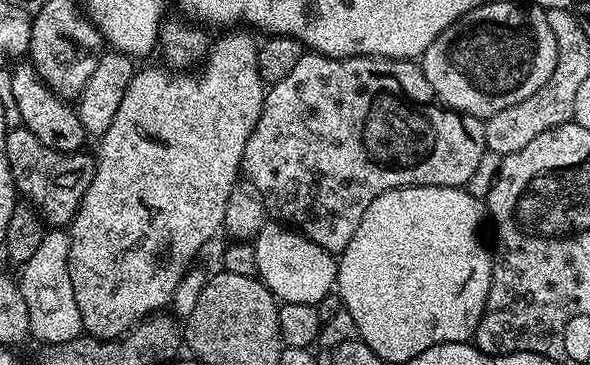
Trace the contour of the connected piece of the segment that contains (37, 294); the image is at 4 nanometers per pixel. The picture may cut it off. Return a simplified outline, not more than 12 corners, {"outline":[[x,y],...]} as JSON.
{"outline":[[51,230],[17,283],[31,336],[83,332],[69,282],[71,237]]}

